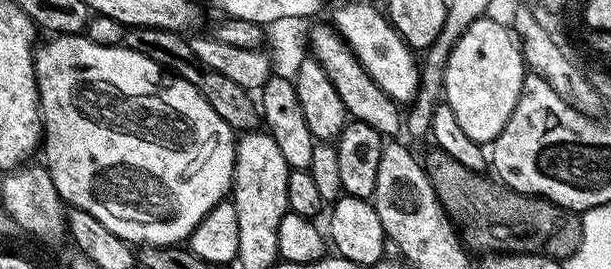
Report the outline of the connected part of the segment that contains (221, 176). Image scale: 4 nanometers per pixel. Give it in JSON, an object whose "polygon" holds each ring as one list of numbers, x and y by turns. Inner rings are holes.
{"polygon":[[61,34,48,37,48,42,43,47,35,50,35,79,39,85,39,111,42,114,42,143,41,154,44,154,45,165,52,176,64,203,70,204,74,209,89,212,109,232,121,236,126,242,139,246,179,246,186,243,191,233,205,220,207,213,224,201,231,194,231,183,235,181,235,148,237,145,236,131,232,130,225,120,213,112,209,101,193,86,176,73,164,69,159,63,155,63,149,56,141,52,128,49,125,45,102,46,93,44,86,36,78,34],[123,182,127,185,127,194,139,205,139,214,135,222,123,222]]}

